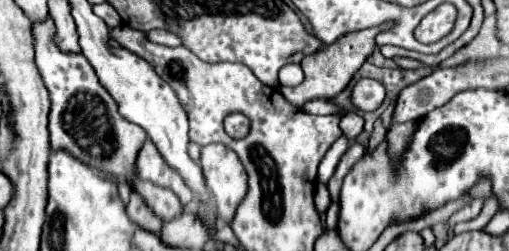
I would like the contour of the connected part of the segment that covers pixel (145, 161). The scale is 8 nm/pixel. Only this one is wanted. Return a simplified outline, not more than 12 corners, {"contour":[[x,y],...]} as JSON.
{"contour":[[152,145],[138,153],[138,175],[178,195],[192,199],[180,175],[166,165]]}

